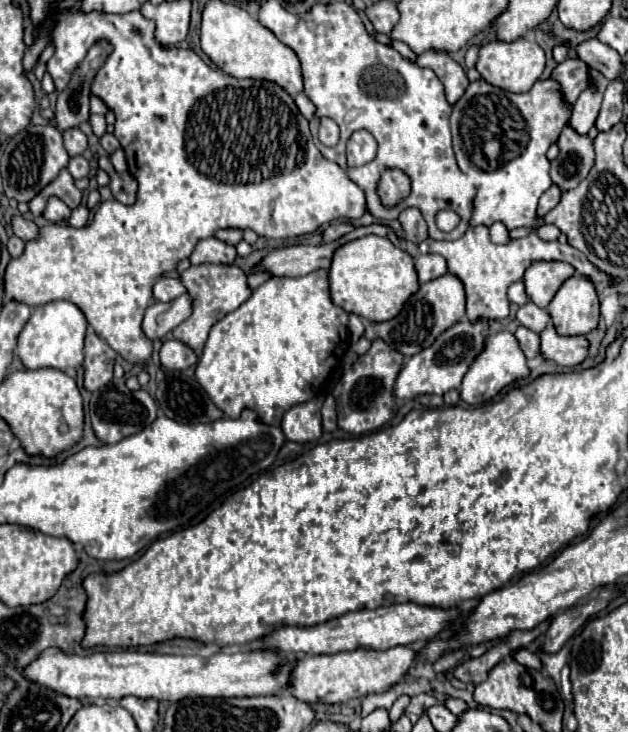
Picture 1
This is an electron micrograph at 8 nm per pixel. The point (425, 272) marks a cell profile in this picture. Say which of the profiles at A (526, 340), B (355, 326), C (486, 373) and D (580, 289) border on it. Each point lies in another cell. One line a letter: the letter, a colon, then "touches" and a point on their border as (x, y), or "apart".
A: apart
B: apart
C: apart
D: apart

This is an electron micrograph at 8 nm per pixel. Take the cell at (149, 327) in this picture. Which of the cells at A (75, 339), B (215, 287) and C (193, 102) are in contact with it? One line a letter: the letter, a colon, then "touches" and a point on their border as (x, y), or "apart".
A: apart
B: touches (187, 316)
C: touches (142, 321)

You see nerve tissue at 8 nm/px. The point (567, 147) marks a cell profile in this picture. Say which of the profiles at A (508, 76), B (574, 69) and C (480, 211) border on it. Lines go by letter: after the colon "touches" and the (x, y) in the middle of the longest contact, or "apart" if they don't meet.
A: apart
B: apart
C: touches (549, 173)

